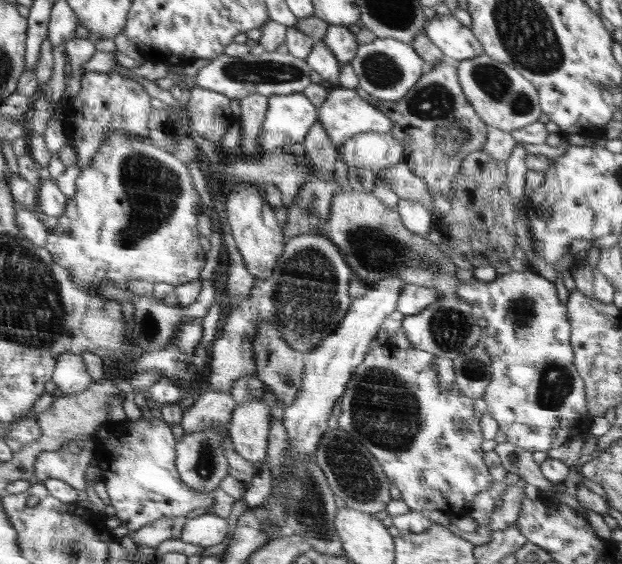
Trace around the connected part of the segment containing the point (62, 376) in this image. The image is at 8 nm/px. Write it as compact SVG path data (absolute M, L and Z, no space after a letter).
M70 353L61 355L57 360L53 381L64 395L86 390L94 382L81 355Z

